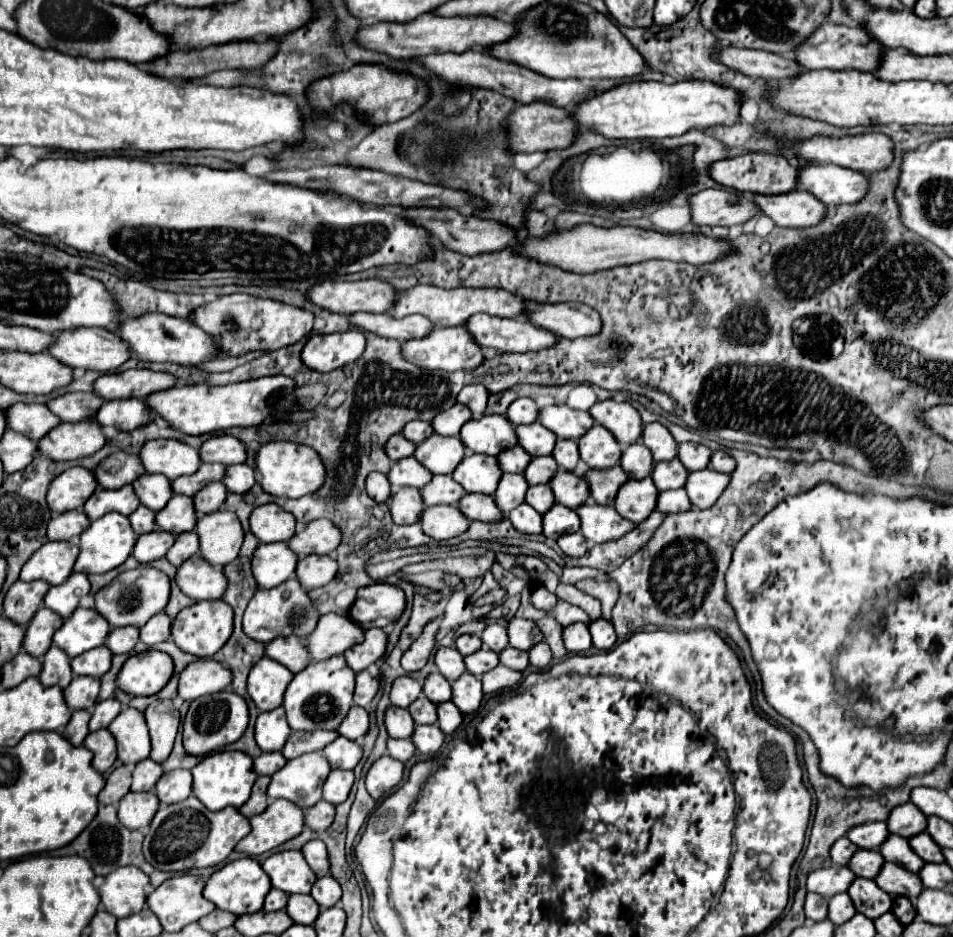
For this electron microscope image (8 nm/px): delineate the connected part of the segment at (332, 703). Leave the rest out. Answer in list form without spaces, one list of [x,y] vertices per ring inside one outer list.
[[[333,656],[323,662],[311,662],[305,670],[295,674],[287,686],[283,708],[293,730],[337,730],[353,706],[355,672],[347,666],[345,656]]]

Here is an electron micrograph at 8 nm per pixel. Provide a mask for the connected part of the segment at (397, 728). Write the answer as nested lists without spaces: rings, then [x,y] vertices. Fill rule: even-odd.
[[[391,706],[385,712],[385,726],[391,738],[411,738],[415,730],[415,722],[411,720],[411,714],[397,706]]]

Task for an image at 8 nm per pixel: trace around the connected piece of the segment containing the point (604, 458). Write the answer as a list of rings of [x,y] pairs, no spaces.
[[[595,424],[579,440],[579,452],[581,452],[581,460],[585,460],[593,470],[613,468],[621,460],[619,442],[607,428],[603,428],[599,424]]]

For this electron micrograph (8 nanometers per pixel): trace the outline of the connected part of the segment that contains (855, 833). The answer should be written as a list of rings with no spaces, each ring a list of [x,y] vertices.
[[[871,822],[871,824],[863,824],[863,826],[855,826],[847,832],[847,838],[853,840],[853,844],[857,844],[859,848],[865,850],[877,850],[879,844],[883,844],[883,840],[887,840],[891,832],[887,832],[887,824],[885,822]]]

